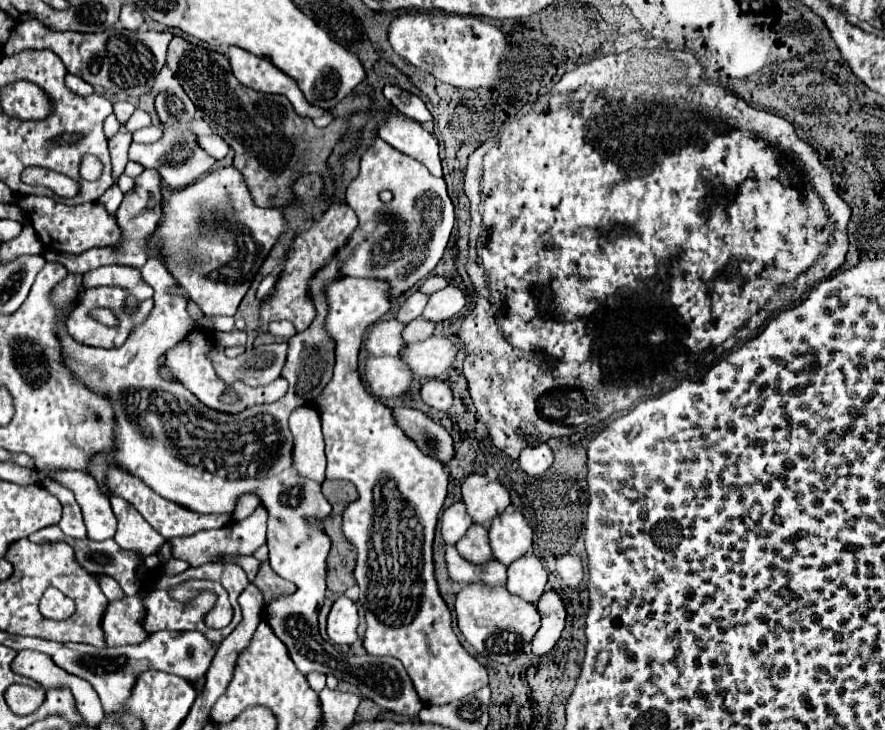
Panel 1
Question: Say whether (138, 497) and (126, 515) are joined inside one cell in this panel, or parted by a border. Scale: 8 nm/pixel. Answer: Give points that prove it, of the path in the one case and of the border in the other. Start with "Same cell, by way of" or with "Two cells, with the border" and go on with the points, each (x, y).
Two cells, with the border (110, 496), (122, 497), (127, 503), (133, 505), (147, 523), (166, 540)

